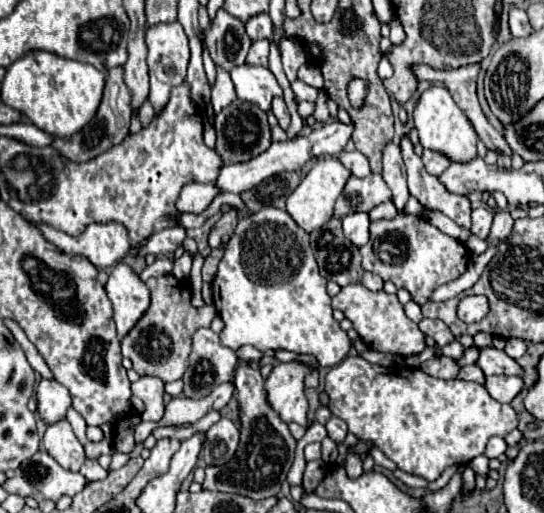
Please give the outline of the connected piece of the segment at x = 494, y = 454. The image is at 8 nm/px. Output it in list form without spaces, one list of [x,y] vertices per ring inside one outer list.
[[[494,436],[494,438],[490,438],[490,442],[486,444],[486,456],[488,458],[498,458],[498,456],[502,456],[504,452],[506,452],[506,442],[504,442],[504,438],[502,436]]]

